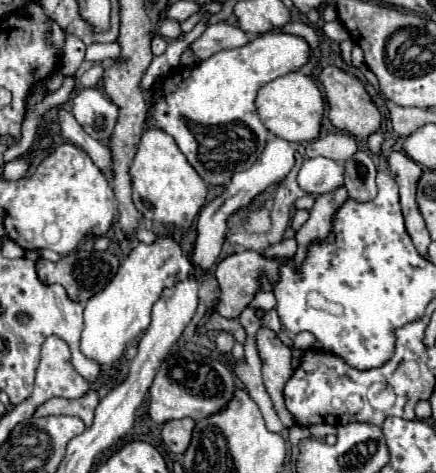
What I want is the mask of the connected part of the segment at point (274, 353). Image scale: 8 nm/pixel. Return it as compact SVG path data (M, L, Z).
M260 328L256 332L256 344L258 344L260 358L262 358L262 376L264 376L266 392L270 394L274 410L278 412L282 424L290 428L296 424L296 420L284 404L284 384L294 372L290 366L292 352L288 346L280 342L276 332L272 332L270 328Z

